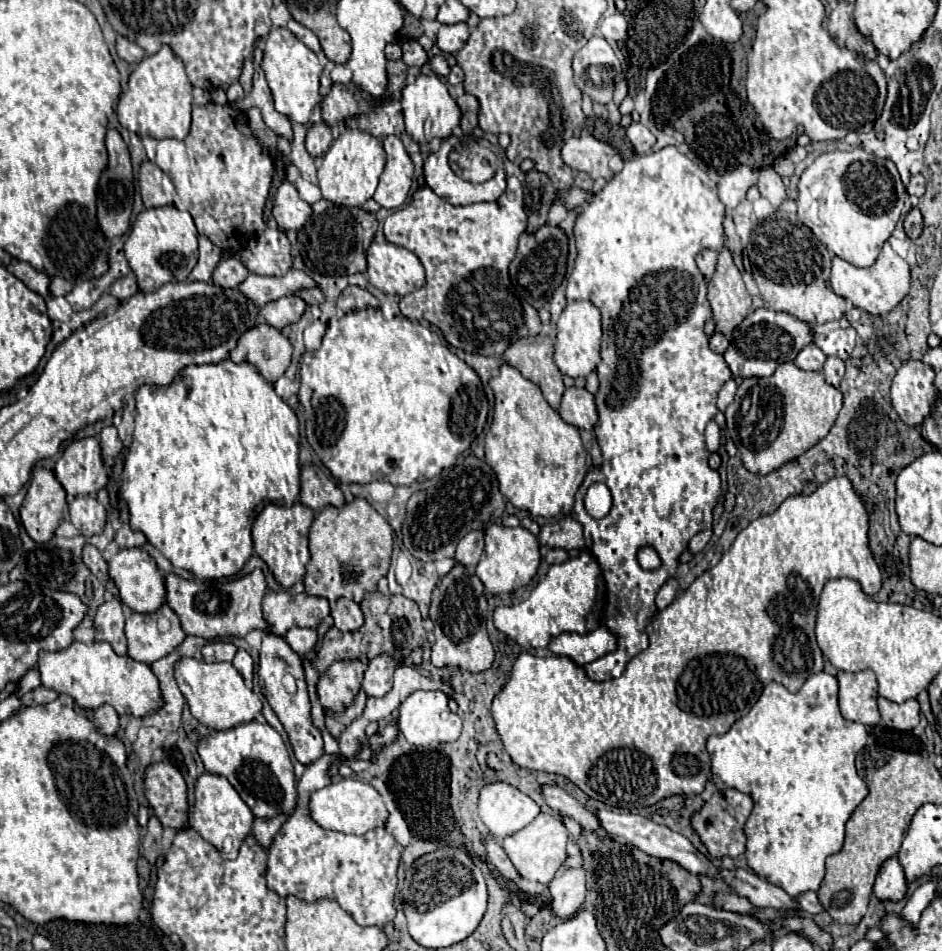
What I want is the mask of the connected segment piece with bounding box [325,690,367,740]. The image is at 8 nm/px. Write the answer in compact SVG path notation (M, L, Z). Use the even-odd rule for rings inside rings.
M359 690L359 694L355 696L353 704L347 706L343 712L331 712L331 710L325 710L325 726L329 730L329 734L339 740L339 734L345 732L345 728L363 714L363 708L365 708L365 702L367 702L367 694L363 690Z

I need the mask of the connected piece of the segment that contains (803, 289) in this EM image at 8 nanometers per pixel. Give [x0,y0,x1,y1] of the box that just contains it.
[745,210,845,324]

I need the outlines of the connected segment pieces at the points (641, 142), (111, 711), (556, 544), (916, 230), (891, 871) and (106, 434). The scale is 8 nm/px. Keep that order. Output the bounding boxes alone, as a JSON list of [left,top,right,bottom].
[[627,122,655,154],[93,704,119,736],[539,516,585,550],[903,208,923,240],[873,856,907,900],[101,426,123,468]]

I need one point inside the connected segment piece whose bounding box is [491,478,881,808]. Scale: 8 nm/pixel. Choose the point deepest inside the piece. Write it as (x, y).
(632, 741)

